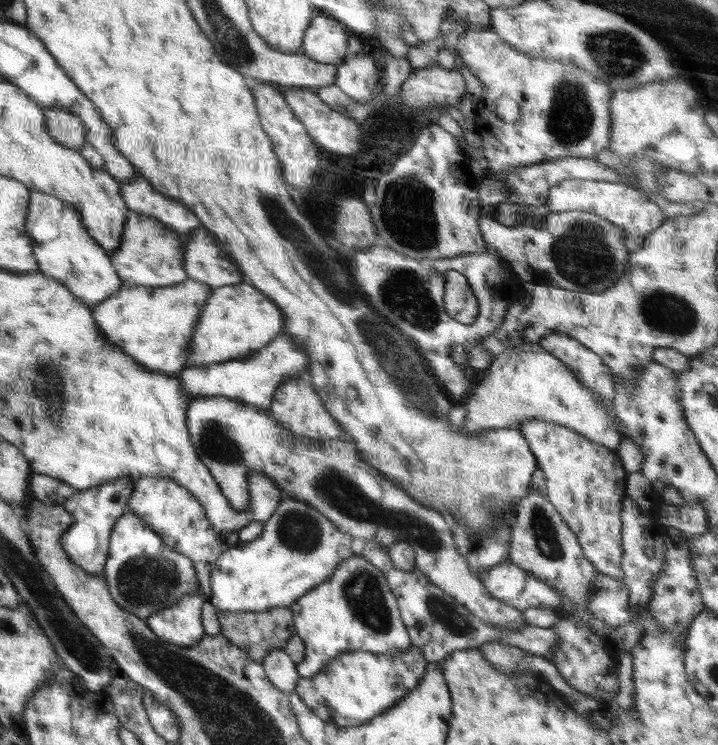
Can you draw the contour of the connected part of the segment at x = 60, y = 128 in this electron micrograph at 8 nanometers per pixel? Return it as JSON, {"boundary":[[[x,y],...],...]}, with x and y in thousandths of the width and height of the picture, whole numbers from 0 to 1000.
{"boundary":[[[60,145],[67,180],[86,196],[110,203],[120,191],[110,156],[89,145]]]}

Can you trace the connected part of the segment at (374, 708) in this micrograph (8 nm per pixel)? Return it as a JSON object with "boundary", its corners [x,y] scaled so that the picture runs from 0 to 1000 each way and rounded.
{"boundary":[[[577,866],[550,878],[485,875],[465,882],[435,910],[418,909],[411,929],[453,970],[496,976],[552,948],[588,913],[596,890],[588,871]]]}

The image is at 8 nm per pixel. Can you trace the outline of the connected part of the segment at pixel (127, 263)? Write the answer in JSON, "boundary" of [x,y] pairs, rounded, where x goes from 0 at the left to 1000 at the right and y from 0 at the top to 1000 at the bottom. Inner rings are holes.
{"boundary":[[[180,282],[170,319],[167,333],[152,346],[173,384],[235,385],[262,373],[256,364],[258,329],[226,297]]]}

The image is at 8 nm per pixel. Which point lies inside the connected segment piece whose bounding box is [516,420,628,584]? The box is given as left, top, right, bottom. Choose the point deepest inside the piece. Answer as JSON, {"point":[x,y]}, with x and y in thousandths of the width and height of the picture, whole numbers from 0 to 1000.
{"point":[815,646]}

